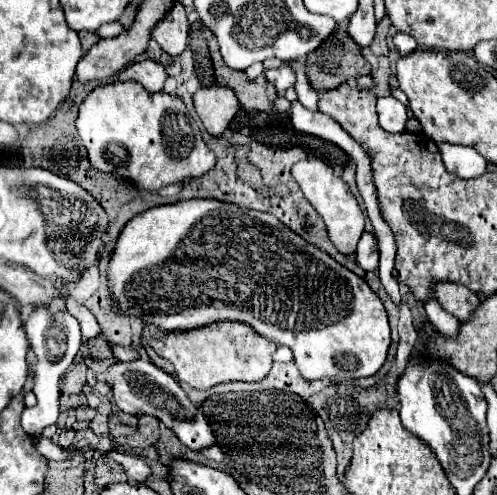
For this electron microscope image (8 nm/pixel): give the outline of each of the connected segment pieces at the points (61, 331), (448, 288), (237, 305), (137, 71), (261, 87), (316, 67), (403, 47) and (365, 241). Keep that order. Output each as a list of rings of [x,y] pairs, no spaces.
[[[56,304],[56,308],[32,308],[24,326],[28,332],[30,348],[38,356],[38,362],[34,366],[34,394],[38,398],[38,404],[24,408],[20,424],[24,432],[28,432],[30,436],[40,436],[46,426],[56,424],[58,400],[60,400],[58,380],[68,370],[68,366],[74,362],[84,338],[80,336],[80,324],[76,324],[76,318],[68,316],[68,312],[60,308],[60,304]]]
[[[440,282],[434,284],[432,288],[432,298],[442,304],[446,312],[456,316],[458,320],[468,320],[470,312],[480,304],[480,298],[464,288],[462,284],[452,284],[452,282]]]
[[[196,198],[196,200],[184,200],[184,202],[176,202],[176,204],[164,204],[164,206],[150,208],[146,212],[134,216],[130,222],[126,222],[126,226],[122,228],[122,232],[114,244],[110,260],[108,260],[106,280],[108,280],[108,288],[110,288],[112,308],[118,314],[136,316],[144,324],[156,324],[156,328],[160,328],[164,332],[178,332],[178,330],[190,332],[192,328],[204,328],[204,324],[214,324],[218,320],[236,320],[240,324],[248,324],[254,328],[254,332],[260,332],[260,336],[274,340],[278,346],[288,346],[294,354],[294,362],[296,362],[300,374],[306,380],[368,378],[368,376],[376,374],[386,360],[386,352],[390,346],[390,326],[388,326],[388,314],[386,314],[380,298],[370,290],[370,286],[360,276],[356,276],[354,272],[344,268],[340,262],[330,258],[324,250],[316,248],[314,244],[304,242],[302,236],[296,236],[296,232],[292,232],[288,226],[280,224],[280,220],[276,220],[276,216],[272,216],[270,212],[254,214],[254,212],[240,210],[240,212],[228,214],[226,208],[234,208],[234,206],[228,206],[218,200]]]
[[[146,58],[146,60],[134,62],[128,68],[124,68],[118,74],[118,80],[122,80],[122,82],[124,80],[136,80],[148,92],[160,92],[162,86],[164,86],[164,80],[166,80],[166,72],[164,72],[164,66],[162,64],[158,64],[152,58]]]
[[[212,38],[208,40],[208,48],[210,48],[210,56],[214,62],[214,74],[220,86],[228,86],[236,92],[240,104],[246,110],[256,110],[256,112],[276,112],[274,100],[278,96],[276,88],[272,88],[272,84],[268,84],[266,76],[260,74],[256,80],[248,80],[248,76],[244,72],[232,70],[224,64],[220,50],[218,50],[218,42]]]
[[[338,26],[320,48],[308,54],[306,76],[314,90],[328,92],[344,82],[354,82],[358,76],[370,74],[362,72],[366,64],[356,42],[346,34],[344,26]]]
[[[394,34],[392,36],[392,42],[394,42],[394,48],[400,52],[400,54],[410,54],[412,50],[416,50],[416,40],[412,38],[412,36],[408,36],[408,34]]]
[[[364,232],[360,242],[358,242],[358,252],[356,252],[356,260],[358,264],[366,270],[366,272],[374,272],[378,270],[378,246],[376,246],[376,238],[370,232]]]

